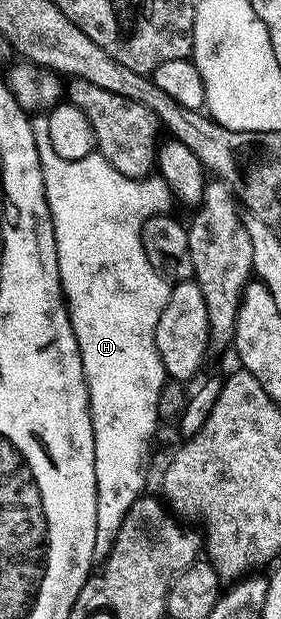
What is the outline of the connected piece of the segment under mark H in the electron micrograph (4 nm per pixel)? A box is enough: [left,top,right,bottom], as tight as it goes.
[31,114,175,562]

